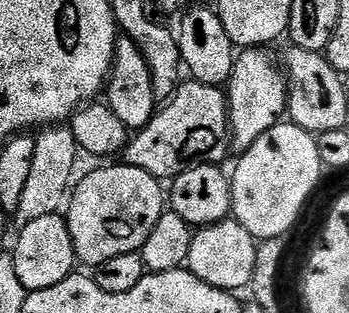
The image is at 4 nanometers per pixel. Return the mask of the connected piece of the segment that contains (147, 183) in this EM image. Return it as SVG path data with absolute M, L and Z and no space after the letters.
M115 163L104 164L107 165L104 169L95 169L88 177L80 176L65 209L75 256L90 267L117 255L140 252L145 239L149 239L149 231L157 227L157 219L165 212L165 189L159 186L162 185L160 178L141 171L141 167L111 164Z

